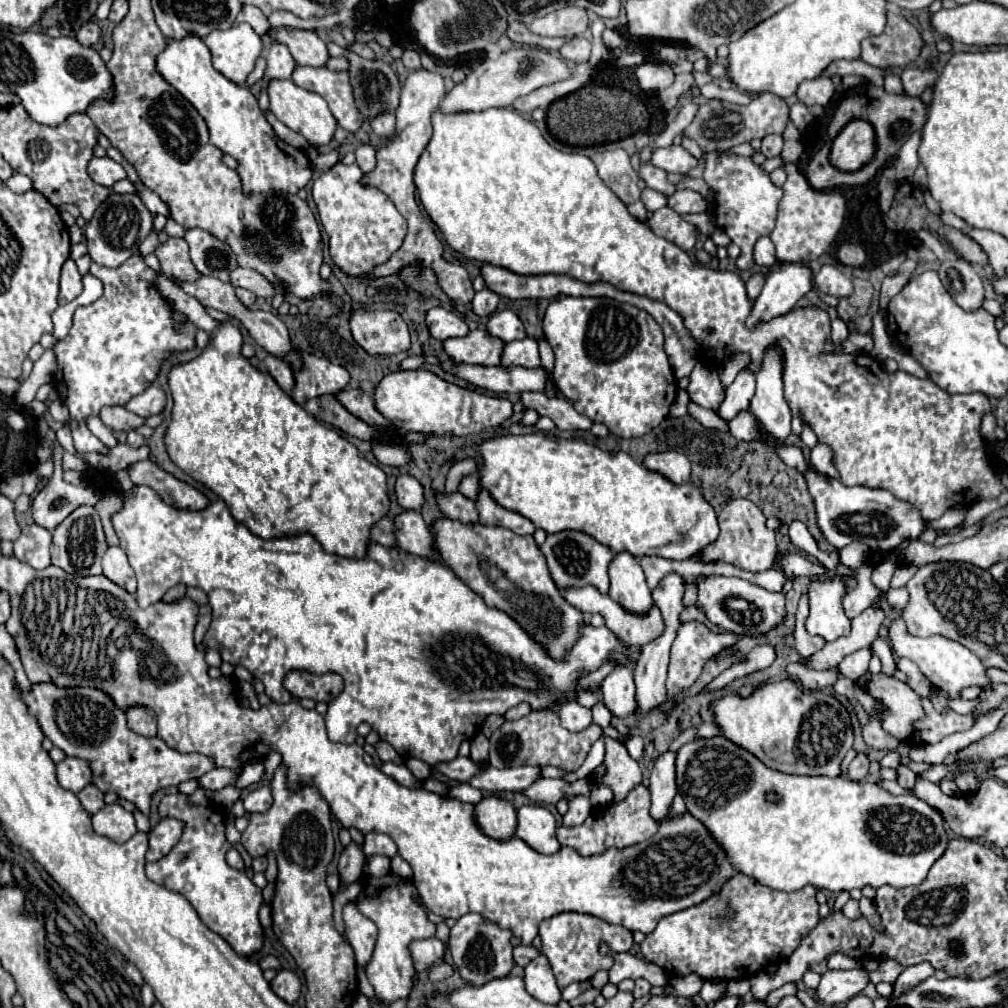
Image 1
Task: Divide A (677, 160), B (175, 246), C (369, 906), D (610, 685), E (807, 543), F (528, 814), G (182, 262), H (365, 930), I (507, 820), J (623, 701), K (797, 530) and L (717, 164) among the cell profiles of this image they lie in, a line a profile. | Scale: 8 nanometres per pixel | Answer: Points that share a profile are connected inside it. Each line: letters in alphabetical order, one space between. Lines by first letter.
A
B G
C
D J
E K
F
H
I
L

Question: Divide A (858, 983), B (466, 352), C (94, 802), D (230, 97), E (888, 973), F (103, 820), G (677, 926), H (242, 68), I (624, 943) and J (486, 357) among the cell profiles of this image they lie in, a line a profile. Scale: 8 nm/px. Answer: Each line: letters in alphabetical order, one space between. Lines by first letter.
A
B J
C
D
E
F
G
H
I

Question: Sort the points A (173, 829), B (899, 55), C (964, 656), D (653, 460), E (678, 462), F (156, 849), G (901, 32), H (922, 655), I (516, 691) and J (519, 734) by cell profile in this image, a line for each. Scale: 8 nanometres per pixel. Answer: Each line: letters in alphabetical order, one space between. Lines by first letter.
A F
B G
C H
D E
I
J

